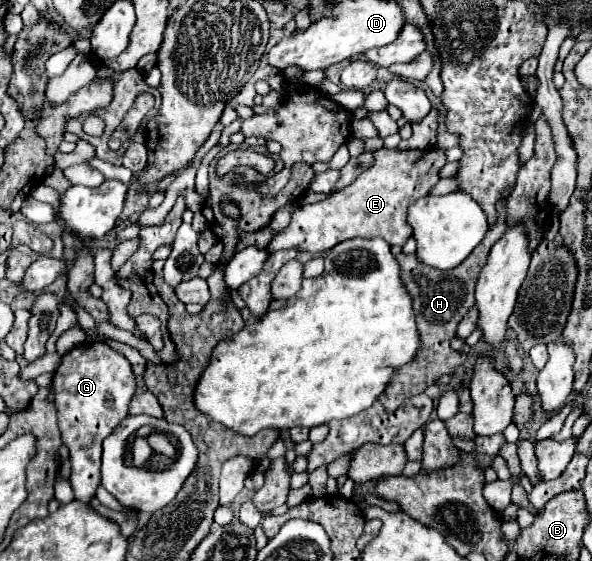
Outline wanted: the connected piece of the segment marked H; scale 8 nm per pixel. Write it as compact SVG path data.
M509 192L504 193L505 200L497 207L498 219L489 228L482 245L478 245L478 249L474 249L474 253L470 253L470 257L466 257L466 261L462 261L462 265L458 265L458 269L450 269L450 271L442 273L440 269L430 269L428 265L418 265L416 253L412 253L412 255L400 253L398 255L398 261L402 267L402 281L414 301L414 313L416 313L418 333L422 339L422 349L412 363L400 367L394 373L390 387L378 399L378 401L382 401L386 411L398 409L398 405L402 405L402 401L406 401L406 397L414 397L414 395L424 393L424 389L430 387L436 377L446 375L446 373L454 373L460 365L466 363L466 355L454 353L450 349L450 341L454 339L456 327L462 321L462 317L470 311L470 307L474 307L474 289L476 289L478 273L486 263L490 247L500 239L500 235L506 229L506 211L504 209L506 209L505 202L509 194Z

